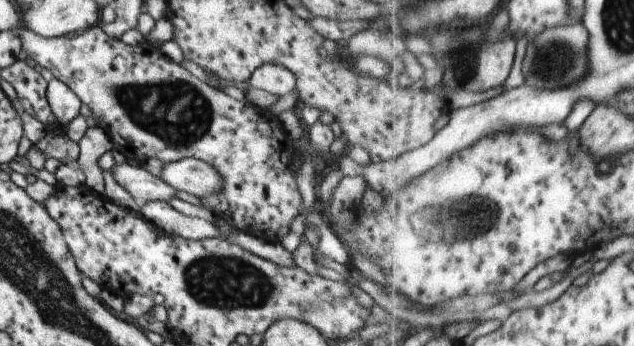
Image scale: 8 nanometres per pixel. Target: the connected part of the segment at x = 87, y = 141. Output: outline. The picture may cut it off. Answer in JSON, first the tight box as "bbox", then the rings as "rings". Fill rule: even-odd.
{"bbox":[74,123,115,194],"rings":[[[89,123],[83,137],[77,143],[78,156],[74,164],[85,173],[84,187],[93,193],[103,194],[103,178],[97,167],[97,159],[115,148],[106,131],[99,125]]]}

